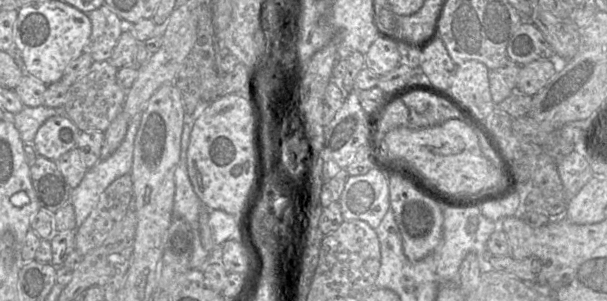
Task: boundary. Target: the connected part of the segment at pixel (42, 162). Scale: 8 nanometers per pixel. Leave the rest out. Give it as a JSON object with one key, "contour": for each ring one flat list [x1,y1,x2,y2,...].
{"contour":[[39,155,30,166,30,176,42,208,54,213,71,204,73,189,57,168,55,161]]}

